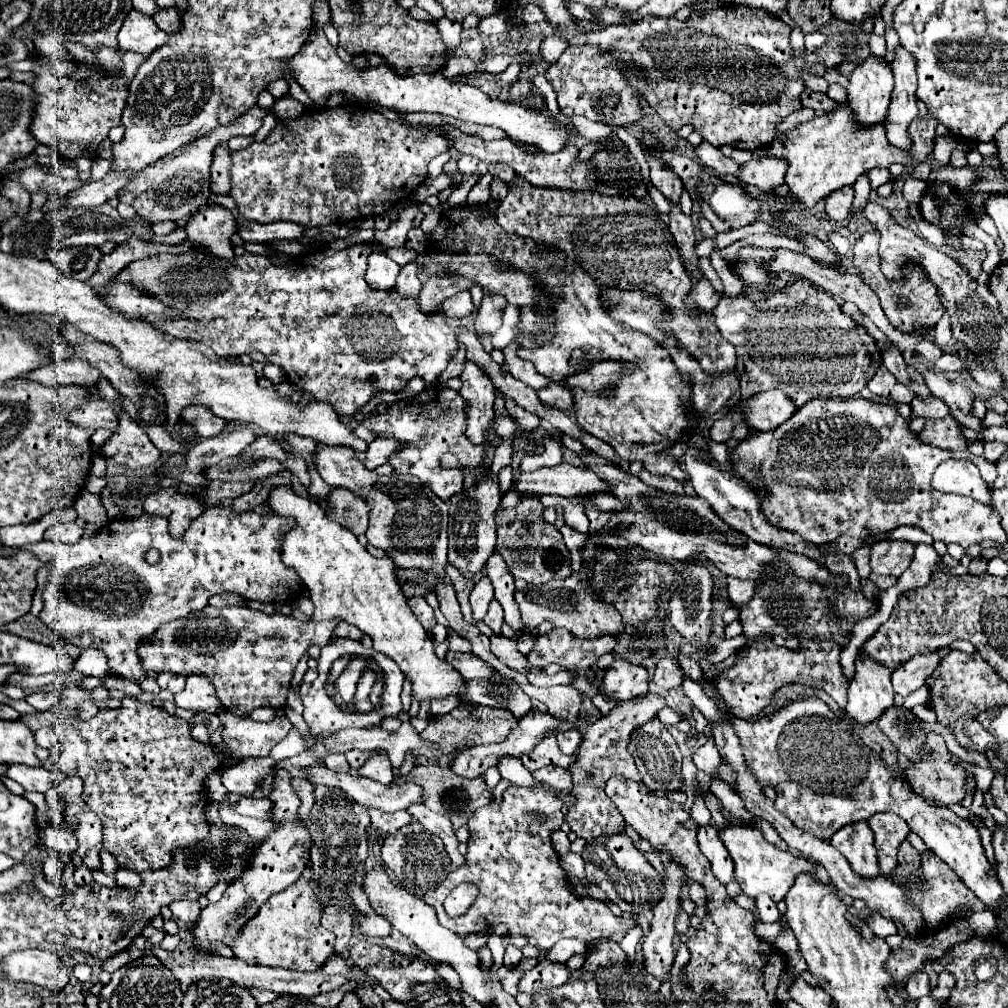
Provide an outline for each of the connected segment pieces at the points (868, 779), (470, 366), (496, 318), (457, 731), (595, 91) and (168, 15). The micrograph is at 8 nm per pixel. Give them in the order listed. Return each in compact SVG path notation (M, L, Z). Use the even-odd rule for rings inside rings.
M802 696L774 714L762 716L760 720L740 720L734 718L736 734L742 740L742 750L746 756L746 764L762 786L772 786L776 790L776 808L786 814L798 828L814 834L820 840L828 840L836 830L846 824L866 820L878 812L892 812L906 820L912 832L916 832L924 844L940 856L962 880L964 884L992 910L998 910L998 900L1004 898L1004 890L998 878L992 874L988 858L984 854L978 830L964 818L956 816L948 806L930 806L930 802L922 802L914 790L910 790L910 782L898 776L880 754L876 754L870 746L866 746L858 734L852 732L852 726L844 718L836 718L836 714L828 708L820 698Z
M464 362L464 370L460 374L462 388L460 394L468 402L468 430L466 436L480 444L484 442L484 432L490 426L494 418L494 384L486 374L482 374L480 366L474 366L474 362Z
M484 294L474 322L476 334L494 334L502 326L502 314L506 308L506 298L502 294Z
M456 706L452 712L444 716L434 716L434 722L428 724L428 728L422 732L422 738L434 740L444 744L446 748L454 744L494 744L494 742L504 742L508 732L518 724L518 718L510 714L506 708L490 708L490 706Z
M572 46L570 52L564 52L556 68L546 72L548 82L558 94L558 106L564 116L586 116L604 124L630 124L640 118L638 98L634 96L632 86L622 78L620 66L610 54L598 52L596 46Z
M168 8L168 10L158 10L154 16L154 22L168 34L178 34L178 28L182 26L182 14L176 8Z

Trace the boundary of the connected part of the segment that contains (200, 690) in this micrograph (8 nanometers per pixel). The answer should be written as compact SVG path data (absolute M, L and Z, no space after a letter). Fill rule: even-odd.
M188 676L186 688L174 696L176 706L186 710L202 710L208 714L220 714L222 704L218 702L216 690L206 676Z

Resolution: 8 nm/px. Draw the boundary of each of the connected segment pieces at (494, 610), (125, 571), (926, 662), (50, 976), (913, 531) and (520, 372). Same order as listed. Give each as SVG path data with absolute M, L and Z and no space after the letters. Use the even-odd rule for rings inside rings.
M492 600L492 602L490 602L488 614L484 616L484 624L490 626L496 634L500 634L500 628L502 628L502 624L504 624L504 612L502 612L502 606L498 604L498 600Z
M212 506L206 508L206 512L200 514L180 538L170 536L166 518L144 512L140 518L112 520L88 540L82 538L74 544L40 540L24 548L38 554L44 564L52 560L56 562L54 582L48 582L44 592L42 618L48 626L60 638L66 638L80 648L102 648L108 656L112 672L118 672L132 682L142 682L146 678L146 670L142 670L138 646L144 646L162 624L202 610L214 594L234 592L246 600L286 603L293 594L300 595L304 591L298 574L292 568L286 568L280 560L282 536L290 526L290 520L278 518L274 512L258 514L248 510L236 514L232 508ZM148 548L156 548L160 552L160 562L154 566L144 560L144 552Z
M950 648L934 650L934 654L914 656L908 662L904 662L902 666L898 666L892 674L894 692L900 696L908 696L916 688L920 688L926 682L928 674L934 672L934 666L938 666L938 658L942 658L942 654L948 654L948 652L950 652Z
M22 950L6 958L6 976L12 982L30 982L50 992L60 992L68 984L68 972L58 954L44 950Z
M898 526L898 528L888 532L888 538L892 538L892 540L908 540L912 544L920 544L920 542L932 544L934 542L930 534L926 534L922 528L916 528L916 526Z
M510 342L504 350L504 356L506 356L506 366L508 366L508 372L516 378L516 380L522 380L524 384L528 384L530 388L534 390L540 390L542 386L548 386L546 378L542 374L538 374L534 370L534 366L530 366L530 362L522 360L518 356L518 342Z

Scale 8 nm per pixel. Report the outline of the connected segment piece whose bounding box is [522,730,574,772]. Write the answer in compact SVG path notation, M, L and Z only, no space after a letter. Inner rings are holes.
M554 730L550 734L546 734L546 736L548 738L542 740L530 754L522 756L522 762L526 764L526 768L530 768L532 772L542 768L542 766L550 766L550 764L568 768L568 764L574 762L574 756L566 756L566 754L560 752L560 748L556 744L556 732Z

